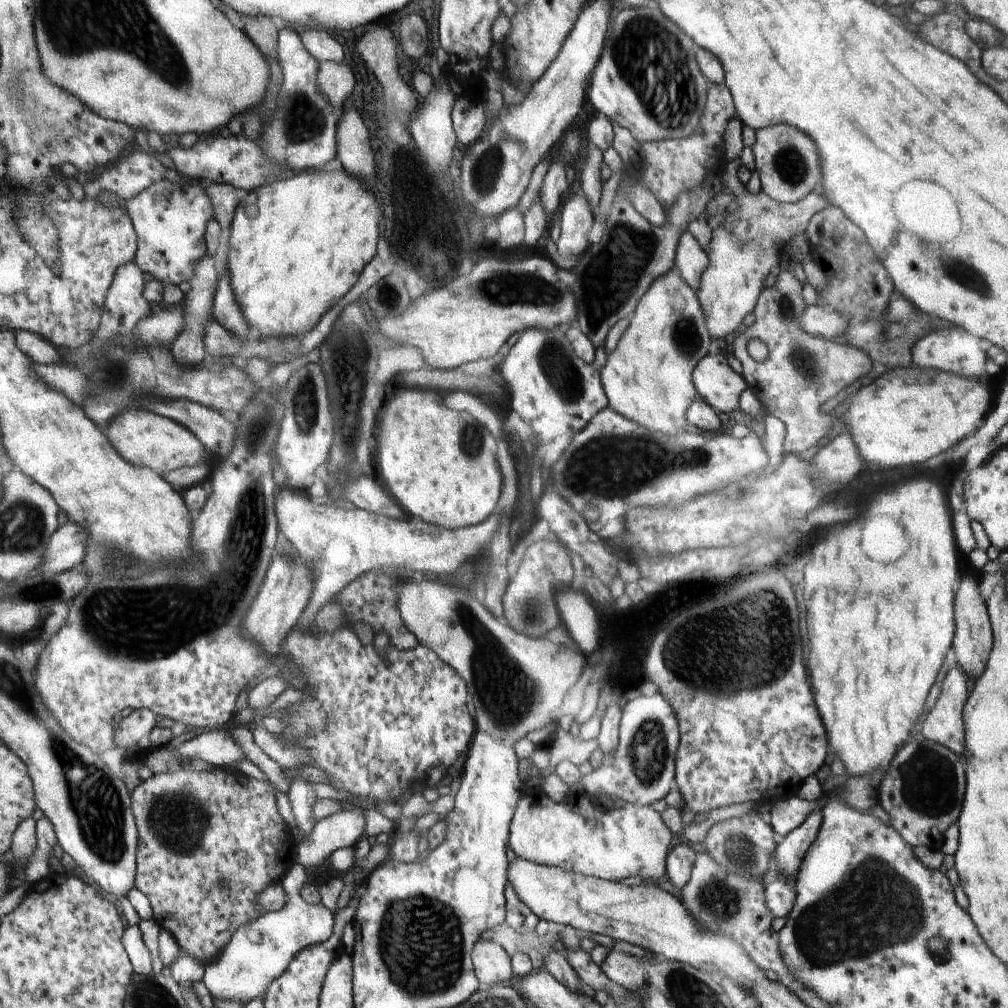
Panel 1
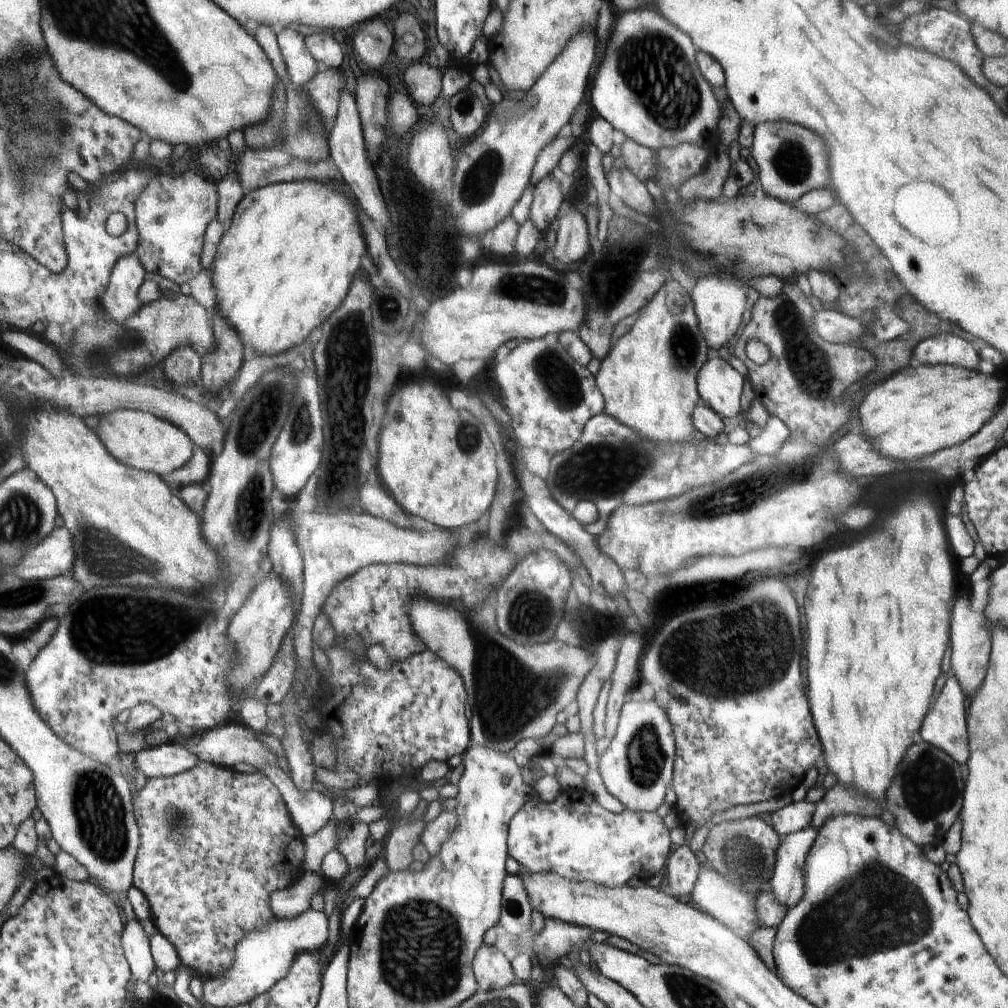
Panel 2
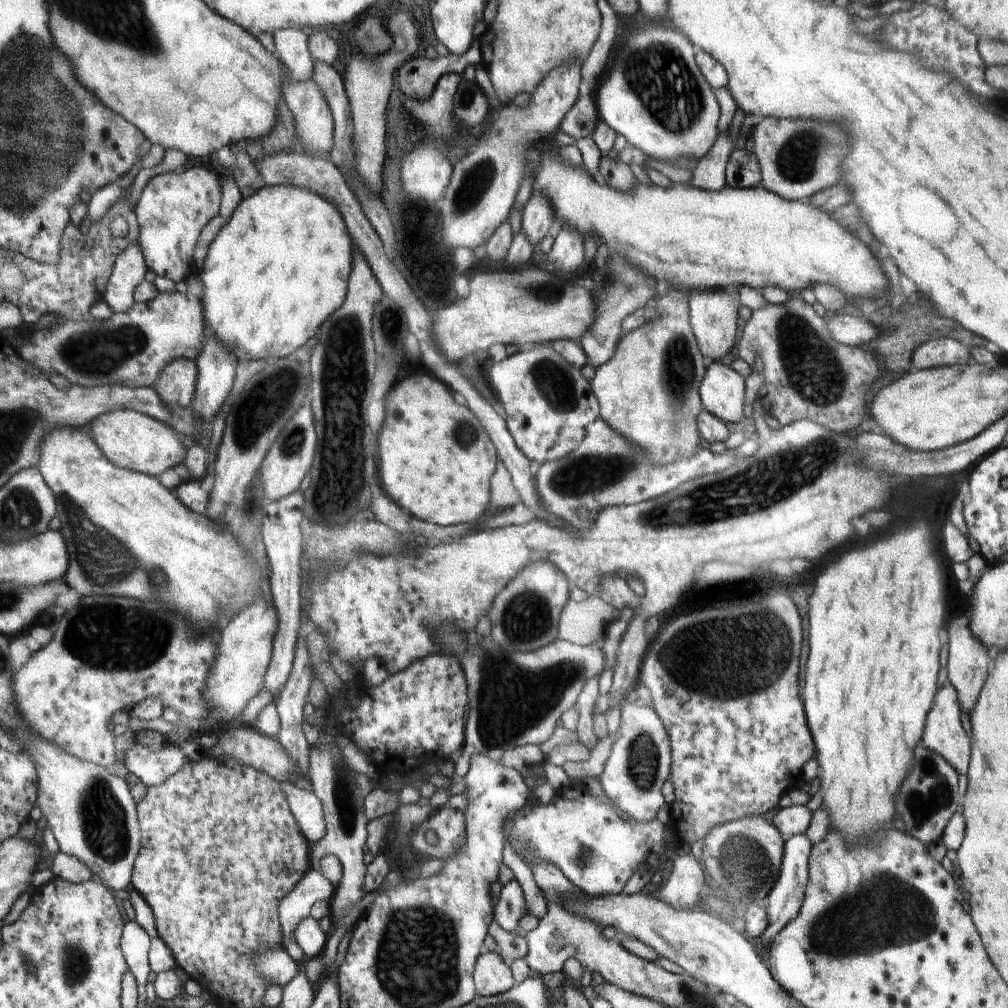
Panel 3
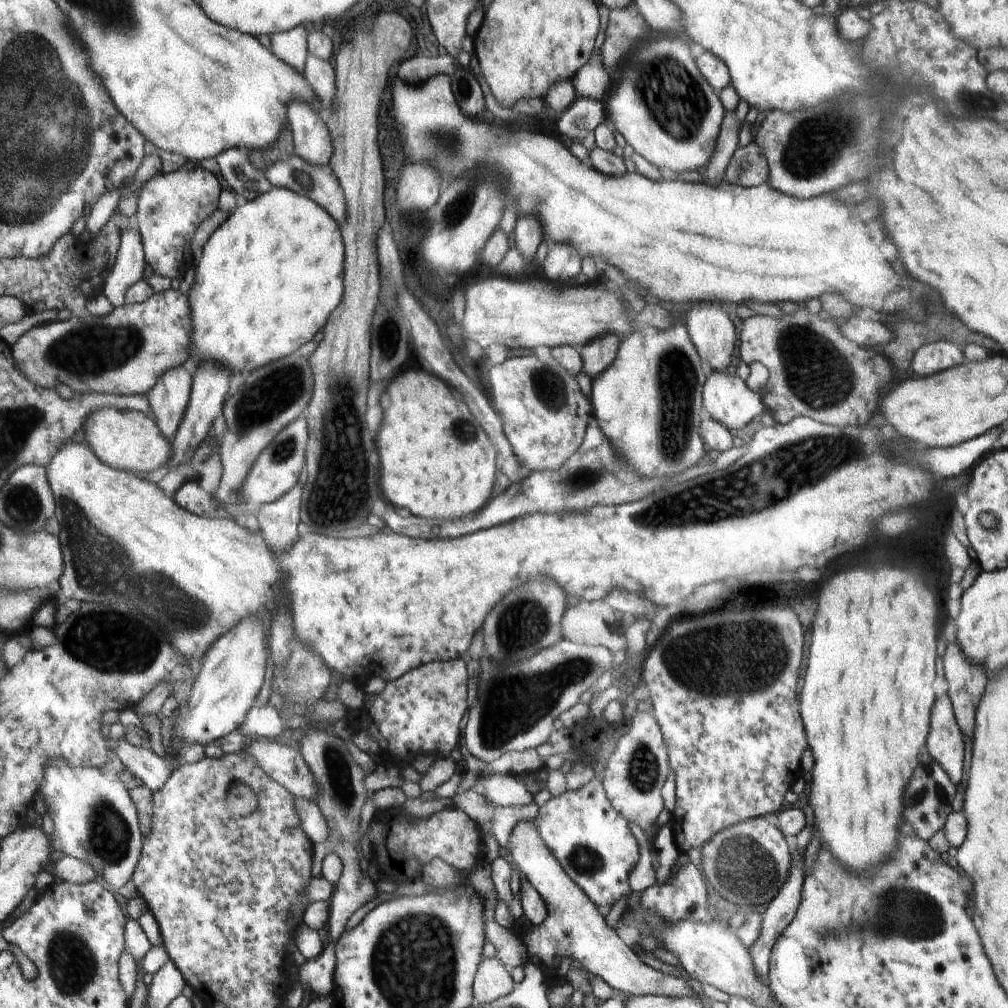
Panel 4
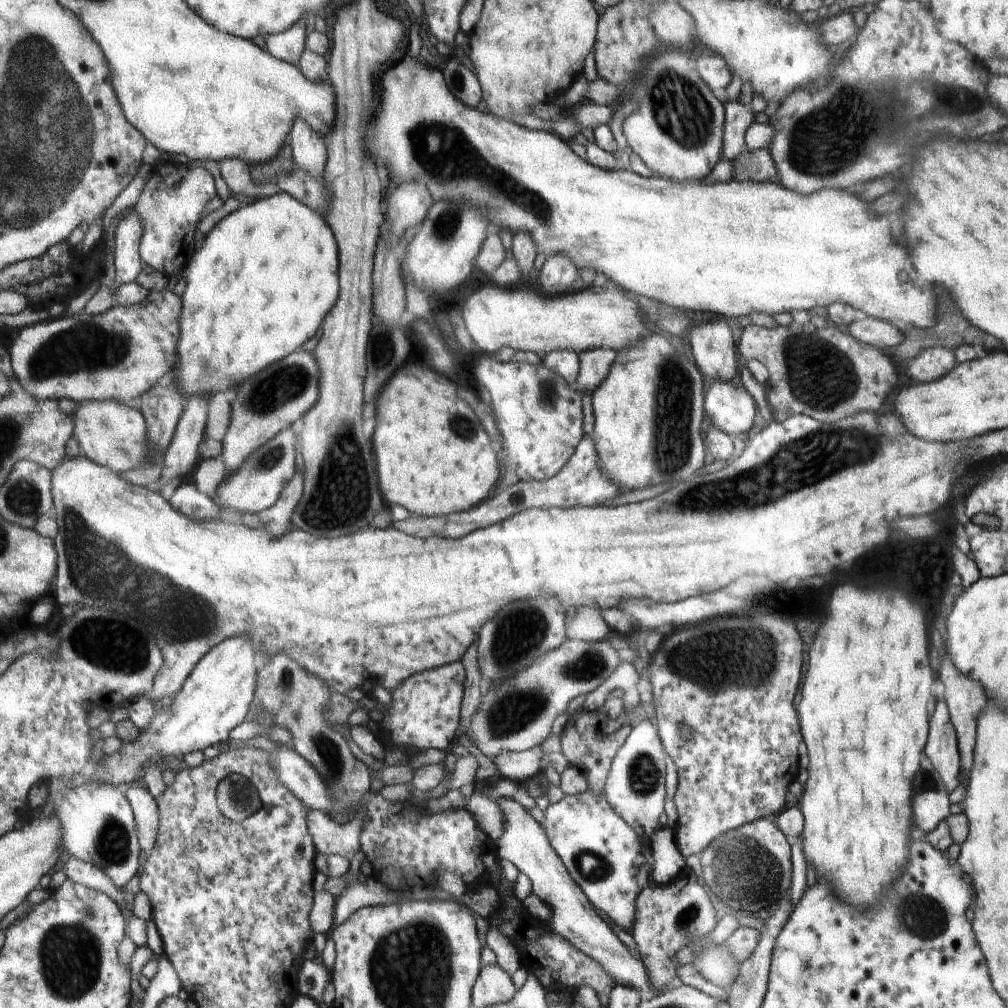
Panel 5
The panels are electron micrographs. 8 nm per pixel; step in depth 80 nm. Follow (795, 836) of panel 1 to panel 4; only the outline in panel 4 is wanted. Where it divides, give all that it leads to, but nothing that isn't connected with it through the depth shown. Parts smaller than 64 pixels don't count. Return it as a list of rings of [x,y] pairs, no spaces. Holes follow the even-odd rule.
[[[788,837],[788,844],[791,845],[791,851],[793,854],[793,869],[792,872],[789,872],[789,877],[786,883],[783,884],[783,887],[780,889],[778,895],[775,896],[769,902],[768,909],[761,916],[762,918],[762,928],[759,934],[759,939],[751,946],[750,956],[752,956],[752,962],[758,974],[763,978],[764,983],[768,983],[767,979],[769,971],[769,960],[770,955],[776,940],[784,932],[784,929],[792,922],[796,911],[798,910],[800,901],[801,901],[801,890],[803,887],[803,882],[805,878],[804,874],[804,853],[798,854],[795,848],[796,838]]]

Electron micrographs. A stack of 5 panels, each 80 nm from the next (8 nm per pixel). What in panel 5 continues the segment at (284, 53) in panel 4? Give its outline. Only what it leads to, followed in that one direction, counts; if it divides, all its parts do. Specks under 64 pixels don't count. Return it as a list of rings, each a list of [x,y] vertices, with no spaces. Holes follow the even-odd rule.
[[[300,17],[288,30],[265,37],[265,45],[266,50],[273,57],[298,66],[297,62],[304,48],[304,40],[307,40],[306,26],[304,26],[304,17]]]

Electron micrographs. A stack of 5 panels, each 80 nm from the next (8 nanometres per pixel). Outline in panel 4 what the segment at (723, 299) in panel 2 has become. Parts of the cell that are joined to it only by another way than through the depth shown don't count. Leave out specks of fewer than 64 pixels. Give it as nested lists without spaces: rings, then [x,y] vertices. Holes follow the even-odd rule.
[[[693,303],[687,315],[687,330],[700,357],[717,373],[726,373],[734,352],[734,324],[724,305]]]

